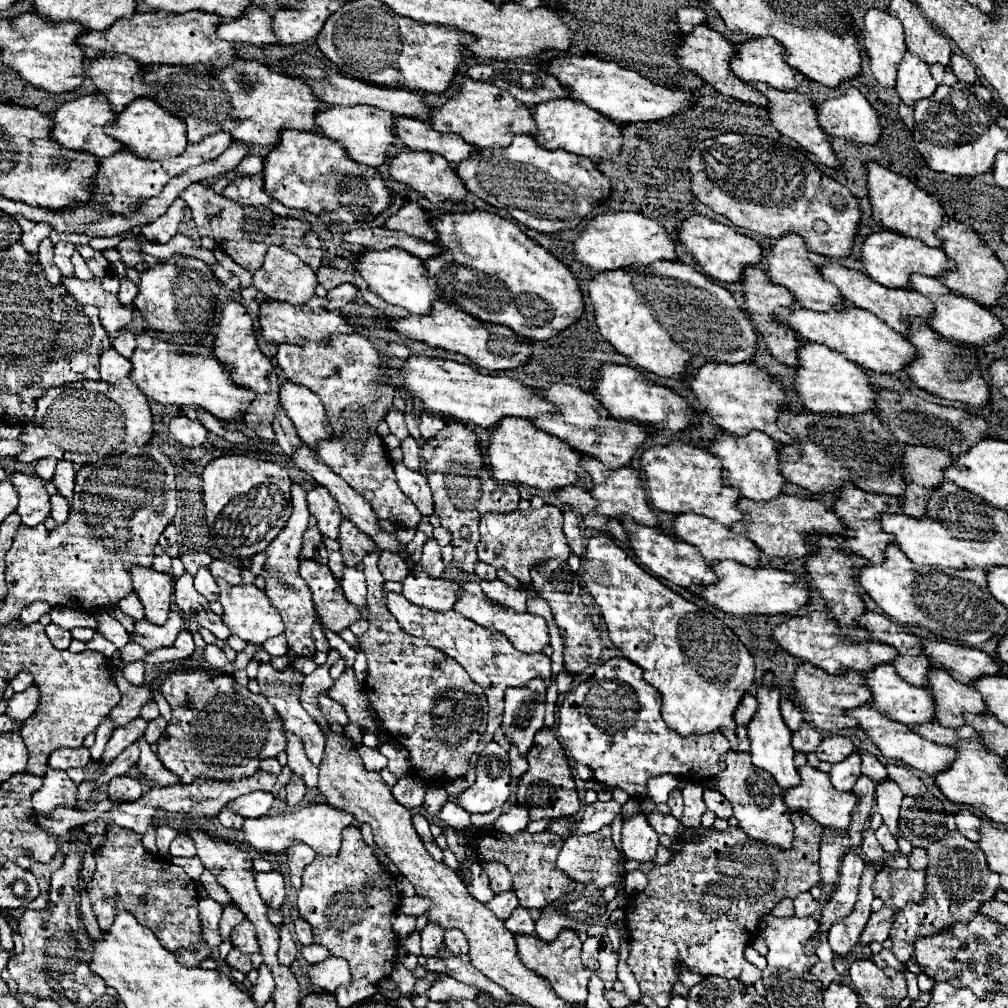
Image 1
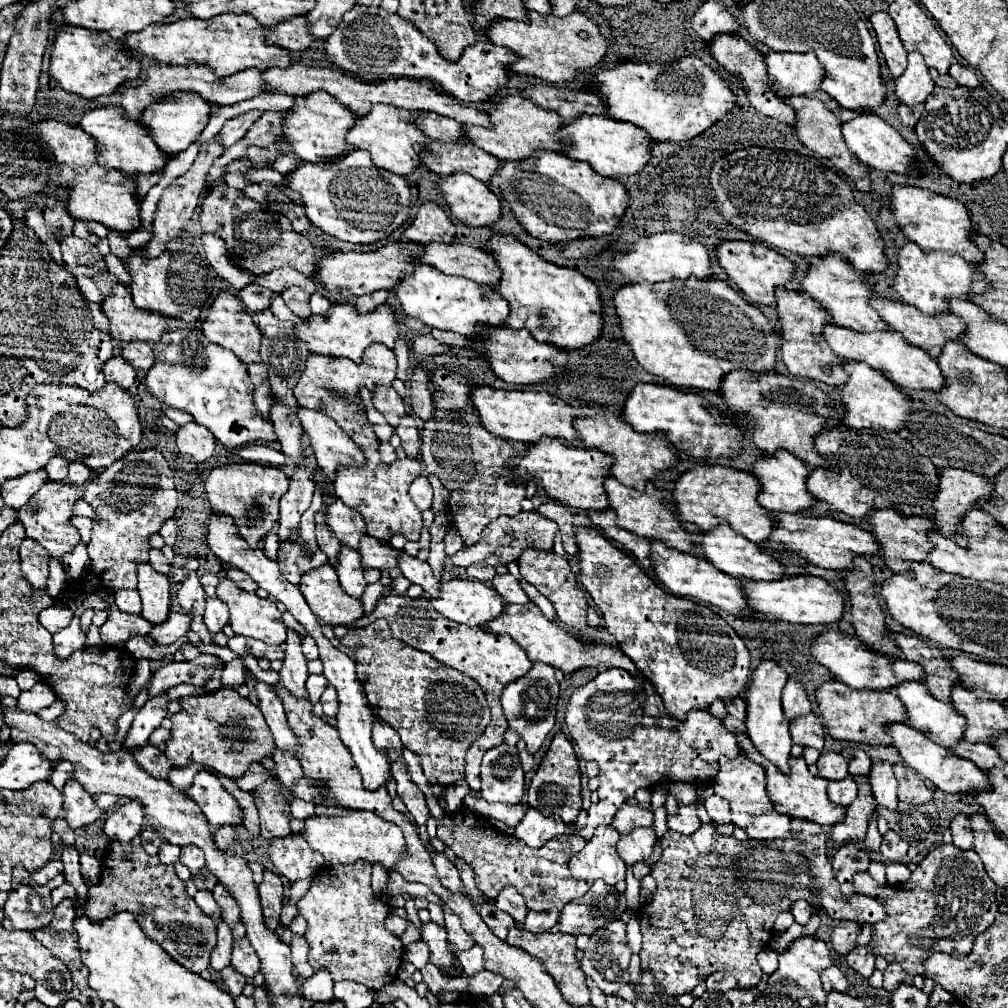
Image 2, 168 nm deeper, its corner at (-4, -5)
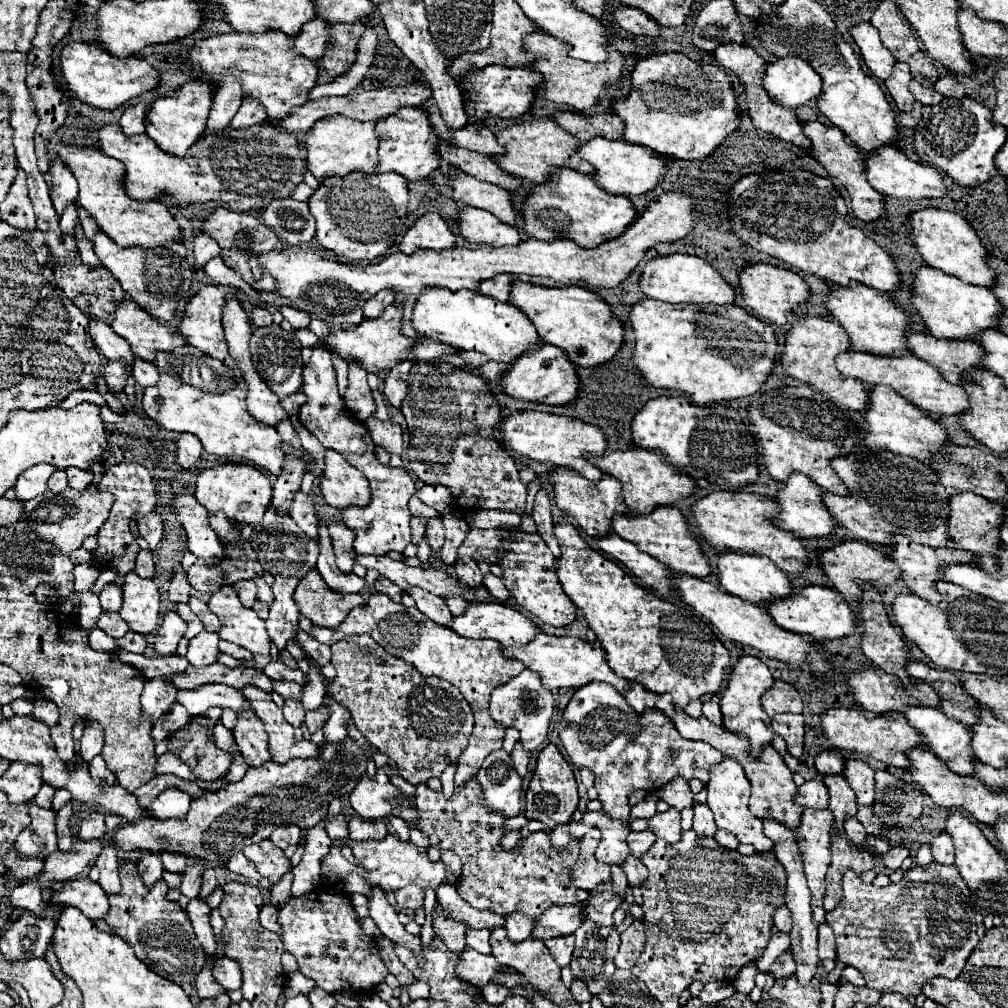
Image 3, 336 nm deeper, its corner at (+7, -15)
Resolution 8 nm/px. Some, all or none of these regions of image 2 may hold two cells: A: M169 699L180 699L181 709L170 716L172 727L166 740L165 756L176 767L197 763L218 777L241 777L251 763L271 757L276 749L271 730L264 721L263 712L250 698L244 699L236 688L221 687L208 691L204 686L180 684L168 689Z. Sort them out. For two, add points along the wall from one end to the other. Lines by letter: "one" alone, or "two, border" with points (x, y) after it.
A: two, border (209, 691), (204, 695), (185, 695), (181, 698)

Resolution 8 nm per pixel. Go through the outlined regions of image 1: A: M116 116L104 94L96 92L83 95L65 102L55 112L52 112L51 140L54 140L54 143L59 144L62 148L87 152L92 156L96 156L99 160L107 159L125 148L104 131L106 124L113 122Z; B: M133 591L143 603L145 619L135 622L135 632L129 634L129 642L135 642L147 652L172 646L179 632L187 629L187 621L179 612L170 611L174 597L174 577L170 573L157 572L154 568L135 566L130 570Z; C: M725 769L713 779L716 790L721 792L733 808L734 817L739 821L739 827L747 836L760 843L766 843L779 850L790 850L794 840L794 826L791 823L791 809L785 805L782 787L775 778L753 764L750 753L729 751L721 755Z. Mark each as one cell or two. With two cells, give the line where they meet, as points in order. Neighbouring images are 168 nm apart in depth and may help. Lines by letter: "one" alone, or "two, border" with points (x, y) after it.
A: one
B: two, border (169, 610), (166, 620), (161, 624), (145, 619)
C: one

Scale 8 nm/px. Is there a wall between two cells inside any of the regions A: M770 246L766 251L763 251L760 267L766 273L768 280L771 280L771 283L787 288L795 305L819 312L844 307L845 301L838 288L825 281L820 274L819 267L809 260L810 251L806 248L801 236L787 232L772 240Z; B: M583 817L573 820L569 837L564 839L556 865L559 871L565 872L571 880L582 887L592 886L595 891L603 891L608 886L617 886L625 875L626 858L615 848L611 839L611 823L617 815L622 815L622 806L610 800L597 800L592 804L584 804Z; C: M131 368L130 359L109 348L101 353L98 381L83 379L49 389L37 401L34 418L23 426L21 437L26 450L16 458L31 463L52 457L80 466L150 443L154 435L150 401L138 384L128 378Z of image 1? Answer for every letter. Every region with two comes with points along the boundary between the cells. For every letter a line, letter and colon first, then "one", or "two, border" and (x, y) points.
A: one
B: two, border (609, 825), (606, 824), (594, 832), (569, 835)
C: two, border (127, 377), (119, 378), (113, 383), (100, 379)

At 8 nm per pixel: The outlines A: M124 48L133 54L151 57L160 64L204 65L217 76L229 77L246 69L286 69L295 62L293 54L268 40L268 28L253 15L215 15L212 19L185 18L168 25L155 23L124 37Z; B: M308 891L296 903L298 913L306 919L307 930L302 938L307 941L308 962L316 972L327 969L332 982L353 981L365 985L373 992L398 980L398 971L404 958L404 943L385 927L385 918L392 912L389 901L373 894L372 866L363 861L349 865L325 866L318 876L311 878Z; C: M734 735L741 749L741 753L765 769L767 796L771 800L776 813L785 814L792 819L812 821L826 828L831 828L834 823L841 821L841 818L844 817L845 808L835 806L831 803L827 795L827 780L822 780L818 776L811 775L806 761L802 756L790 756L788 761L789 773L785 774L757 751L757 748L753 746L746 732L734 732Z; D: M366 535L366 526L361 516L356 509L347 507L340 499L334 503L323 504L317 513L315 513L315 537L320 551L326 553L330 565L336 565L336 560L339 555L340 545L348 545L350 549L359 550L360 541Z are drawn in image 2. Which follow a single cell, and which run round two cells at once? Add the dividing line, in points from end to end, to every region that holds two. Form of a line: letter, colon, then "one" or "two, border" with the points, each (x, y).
A: one
B: one
C: one
D: two, border (327, 506), (325, 520), (328, 528), (342, 543)

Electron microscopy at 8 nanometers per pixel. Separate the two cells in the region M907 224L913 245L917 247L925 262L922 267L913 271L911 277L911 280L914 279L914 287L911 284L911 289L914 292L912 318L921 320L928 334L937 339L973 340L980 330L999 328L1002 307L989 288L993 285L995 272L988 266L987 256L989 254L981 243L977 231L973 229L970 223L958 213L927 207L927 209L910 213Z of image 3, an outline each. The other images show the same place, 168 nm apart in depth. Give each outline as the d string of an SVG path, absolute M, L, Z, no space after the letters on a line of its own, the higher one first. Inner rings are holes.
M927 207L910 213L907 224L913 245L917 247L921 258L924 258L925 264L936 267L947 275L954 275L964 283L982 287L993 285L995 272L988 266L989 254L977 231L961 215L945 209Z
M928 264L916 268L911 277L913 279L914 287L911 284L911 289L914 292L914 313L911 316L924 323L929 335L937 339L973 340L980 330L999 328L1002 307L989 287L964 283L958 277L947 275Z

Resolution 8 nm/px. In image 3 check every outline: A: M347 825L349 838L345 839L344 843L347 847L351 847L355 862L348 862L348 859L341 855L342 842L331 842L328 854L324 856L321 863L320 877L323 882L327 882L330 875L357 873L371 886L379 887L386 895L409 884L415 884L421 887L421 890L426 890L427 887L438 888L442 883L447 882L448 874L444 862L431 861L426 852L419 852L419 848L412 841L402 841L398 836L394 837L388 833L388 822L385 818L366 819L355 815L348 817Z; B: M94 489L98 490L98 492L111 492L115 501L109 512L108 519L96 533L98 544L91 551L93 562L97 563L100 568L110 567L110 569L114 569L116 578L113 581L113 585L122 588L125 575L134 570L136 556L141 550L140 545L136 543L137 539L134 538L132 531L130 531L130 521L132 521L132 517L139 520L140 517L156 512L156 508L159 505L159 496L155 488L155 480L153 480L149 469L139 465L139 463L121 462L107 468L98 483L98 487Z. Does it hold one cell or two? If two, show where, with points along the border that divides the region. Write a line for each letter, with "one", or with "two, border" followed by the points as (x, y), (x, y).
A: two, border (388, 833), (374, 840), (354, 841), (349, 838)
B: one

